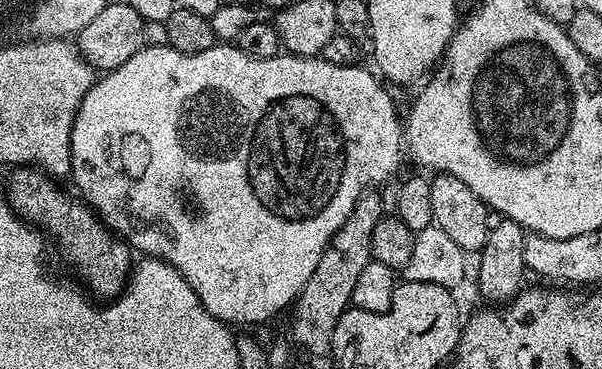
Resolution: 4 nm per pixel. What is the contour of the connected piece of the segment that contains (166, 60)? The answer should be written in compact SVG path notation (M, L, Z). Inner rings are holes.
M144 45L119 68L113 68L112 71L106 72L102 76L103 80L100 83L99 80L92 82L90 89L85 93L85 97L79 102L79 108L75 111L75 120L71 130L70 178L72 180L75 179L75 187L80 191L78 194L85 200L87 206L116 235L126 240L136 252L144 251L142 253L144 256L152 259L161 259L164 263L169 263L171 266L176 267L181 273L181 277L185 277L185 281L189 281L193 293L197 293L201 305L205 305L205 309L209 309L209 313L213 313L213 317L217 317L228 325L236 325L235 323L263 323L266 319L273 318L278 311L283 311L286 307L288 310L298 299L299 294L305 289L309 277L313 277L313 269L317 269L317 261L321 261L321 253L325 253L325 249L330 245L331 238L335 236L337 229L341 229L341 225L345 223L349 213L353 213L353 205L357 205L357 201L363 196L364 191L368 190L372 185L386 183L396 174L394 171L395 162L399 159L399 127L395 124L395 105L391 101L390 95L379 85L380 80L374 74L372 75L363 68L363 65L342 67L341 65L333 65L329 60L322 57L304 57L290 53L280 53L280 55L273 57L269 61L257 61L256 59L245 57L245 53L241 53L238 46L235 45L216 45L205 49L205 53L197 53L196 55L177 53L177 49L168 46L148 47Z

